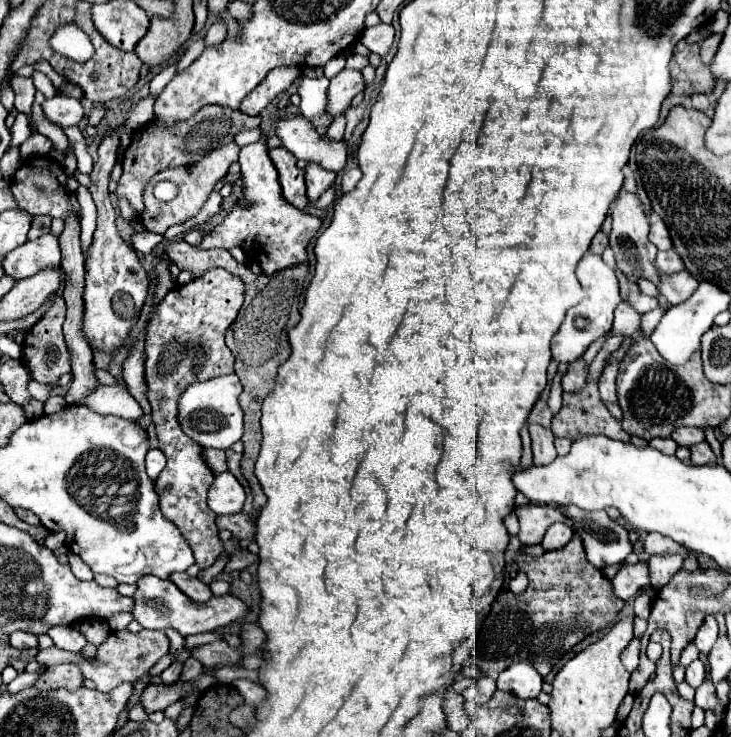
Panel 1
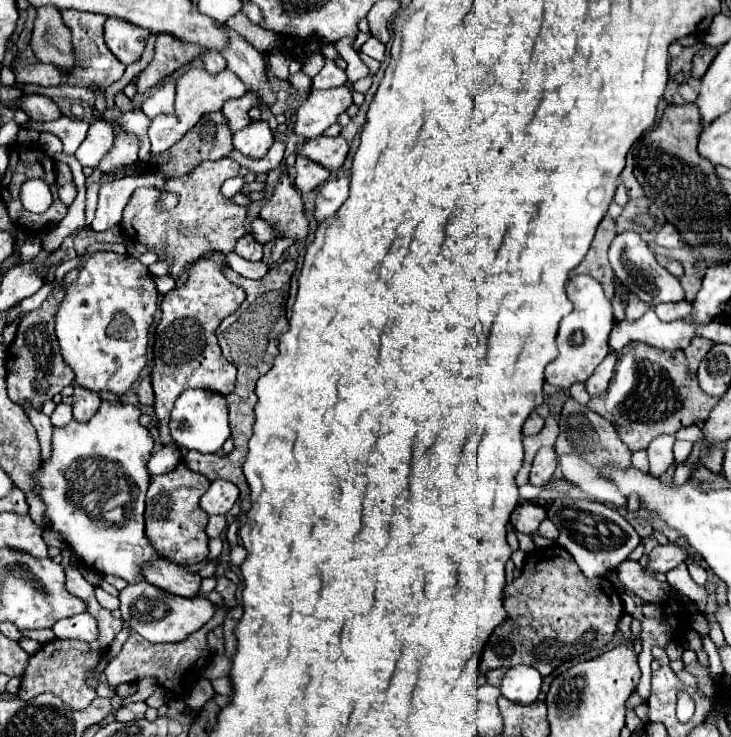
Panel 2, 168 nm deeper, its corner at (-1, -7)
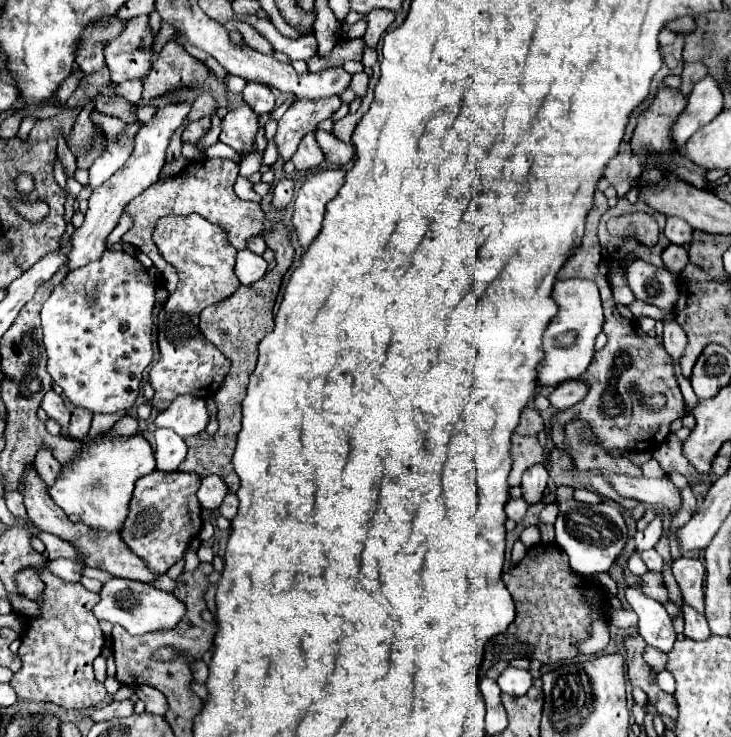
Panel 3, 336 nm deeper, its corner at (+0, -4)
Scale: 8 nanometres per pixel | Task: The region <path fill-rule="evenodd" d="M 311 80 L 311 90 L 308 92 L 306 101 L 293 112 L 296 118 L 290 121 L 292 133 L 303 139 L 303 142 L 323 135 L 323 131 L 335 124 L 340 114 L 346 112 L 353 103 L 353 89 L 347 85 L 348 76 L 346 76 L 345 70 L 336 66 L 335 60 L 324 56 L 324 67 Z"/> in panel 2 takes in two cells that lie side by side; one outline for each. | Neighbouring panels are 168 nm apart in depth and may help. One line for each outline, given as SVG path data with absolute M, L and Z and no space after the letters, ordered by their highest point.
M324 56L324 67L311 80L311 90L325 90L347 85L348 76L345 70L336 66L335 60Z
M350 85L325 90L310 90L308 97L296 111L290 129L294 135L310 141L338 121L340 114L352 105L353 89Z

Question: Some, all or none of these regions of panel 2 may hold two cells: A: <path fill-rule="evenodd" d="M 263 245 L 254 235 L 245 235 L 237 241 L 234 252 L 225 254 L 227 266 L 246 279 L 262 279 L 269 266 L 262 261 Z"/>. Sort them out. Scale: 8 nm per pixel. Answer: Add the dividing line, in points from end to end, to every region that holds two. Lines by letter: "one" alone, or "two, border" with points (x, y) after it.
A: two, border (234, 252), (247, 260), (261, 261)

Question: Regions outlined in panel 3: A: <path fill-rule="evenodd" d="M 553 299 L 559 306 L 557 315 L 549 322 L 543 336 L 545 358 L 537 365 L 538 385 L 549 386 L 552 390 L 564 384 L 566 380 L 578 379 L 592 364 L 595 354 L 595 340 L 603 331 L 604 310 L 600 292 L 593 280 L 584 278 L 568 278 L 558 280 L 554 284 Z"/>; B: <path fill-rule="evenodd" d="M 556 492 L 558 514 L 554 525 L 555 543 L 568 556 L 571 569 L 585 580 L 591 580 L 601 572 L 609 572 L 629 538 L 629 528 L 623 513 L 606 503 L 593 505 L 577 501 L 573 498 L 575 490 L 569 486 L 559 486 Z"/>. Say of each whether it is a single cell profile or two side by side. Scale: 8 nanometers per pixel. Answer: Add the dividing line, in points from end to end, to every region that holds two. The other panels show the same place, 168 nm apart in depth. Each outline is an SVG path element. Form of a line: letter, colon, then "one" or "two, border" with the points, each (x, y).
A: one
B: one

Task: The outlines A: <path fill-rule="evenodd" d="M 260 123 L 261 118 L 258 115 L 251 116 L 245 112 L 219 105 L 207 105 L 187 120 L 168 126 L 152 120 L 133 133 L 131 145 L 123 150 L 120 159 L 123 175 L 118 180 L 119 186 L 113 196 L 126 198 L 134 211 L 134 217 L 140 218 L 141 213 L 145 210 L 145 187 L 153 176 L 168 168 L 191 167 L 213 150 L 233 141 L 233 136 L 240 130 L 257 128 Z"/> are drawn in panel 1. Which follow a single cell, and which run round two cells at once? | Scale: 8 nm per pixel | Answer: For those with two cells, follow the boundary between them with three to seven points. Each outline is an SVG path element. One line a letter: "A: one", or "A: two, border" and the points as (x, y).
A: one

